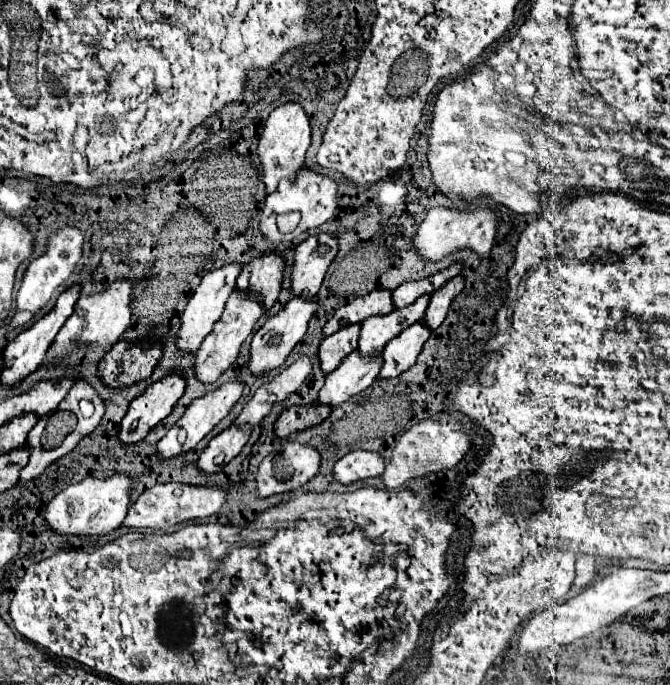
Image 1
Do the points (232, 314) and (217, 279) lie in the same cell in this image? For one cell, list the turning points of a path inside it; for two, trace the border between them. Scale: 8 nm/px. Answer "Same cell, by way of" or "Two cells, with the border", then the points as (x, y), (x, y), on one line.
Two cells, with the border (196, 353), (203, 339), (210, 334), (214, 324), (223, 314), (223, 309), (229, 295), (237, 289)

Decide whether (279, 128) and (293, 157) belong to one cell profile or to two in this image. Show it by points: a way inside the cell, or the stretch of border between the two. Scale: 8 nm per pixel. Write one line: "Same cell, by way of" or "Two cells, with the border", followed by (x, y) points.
Same cell, by way of (291, 157)

